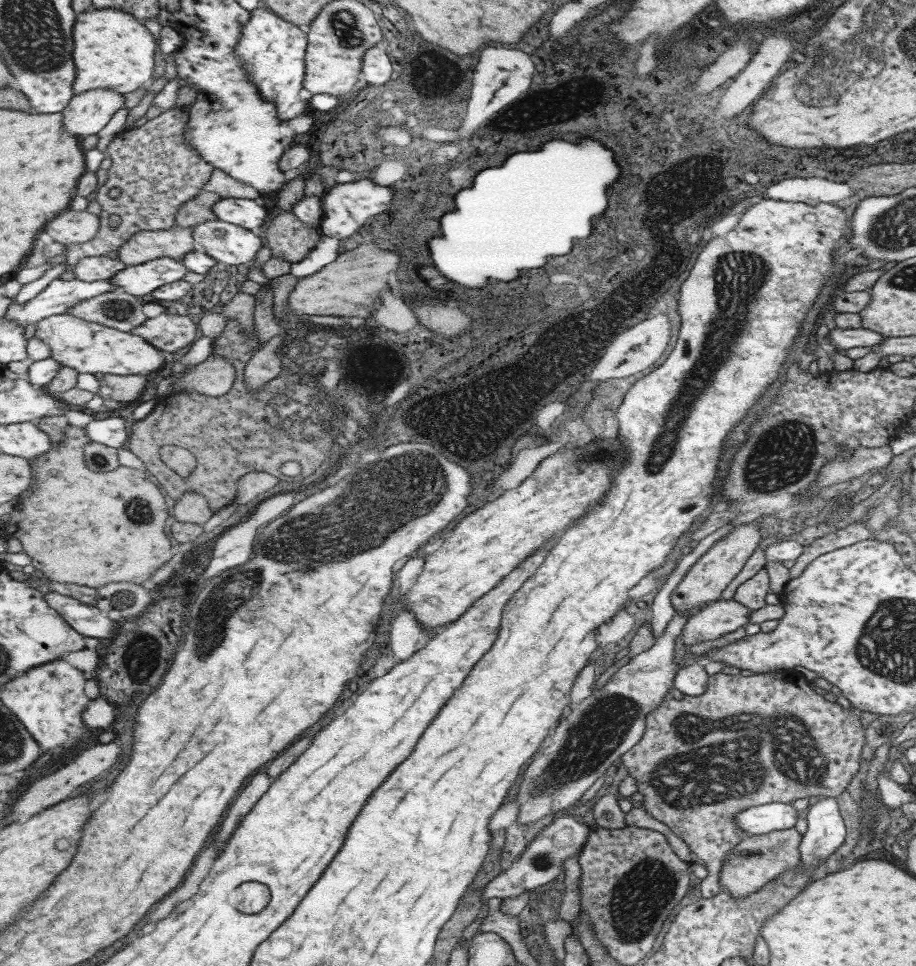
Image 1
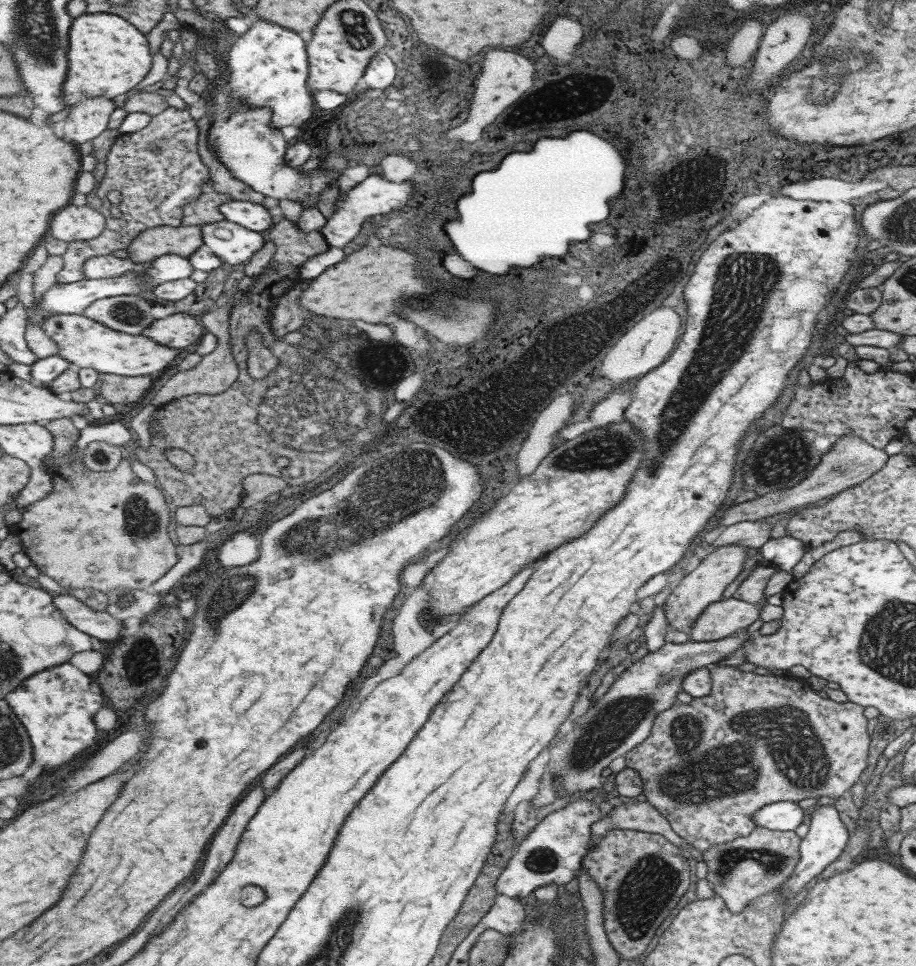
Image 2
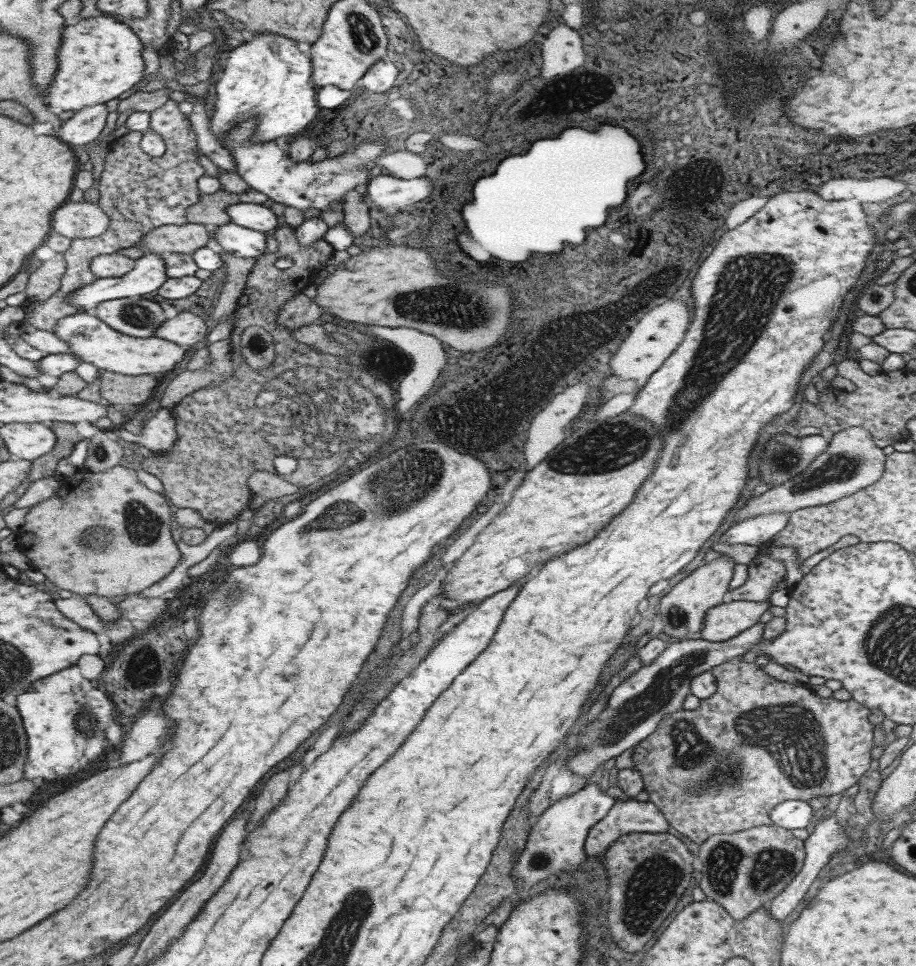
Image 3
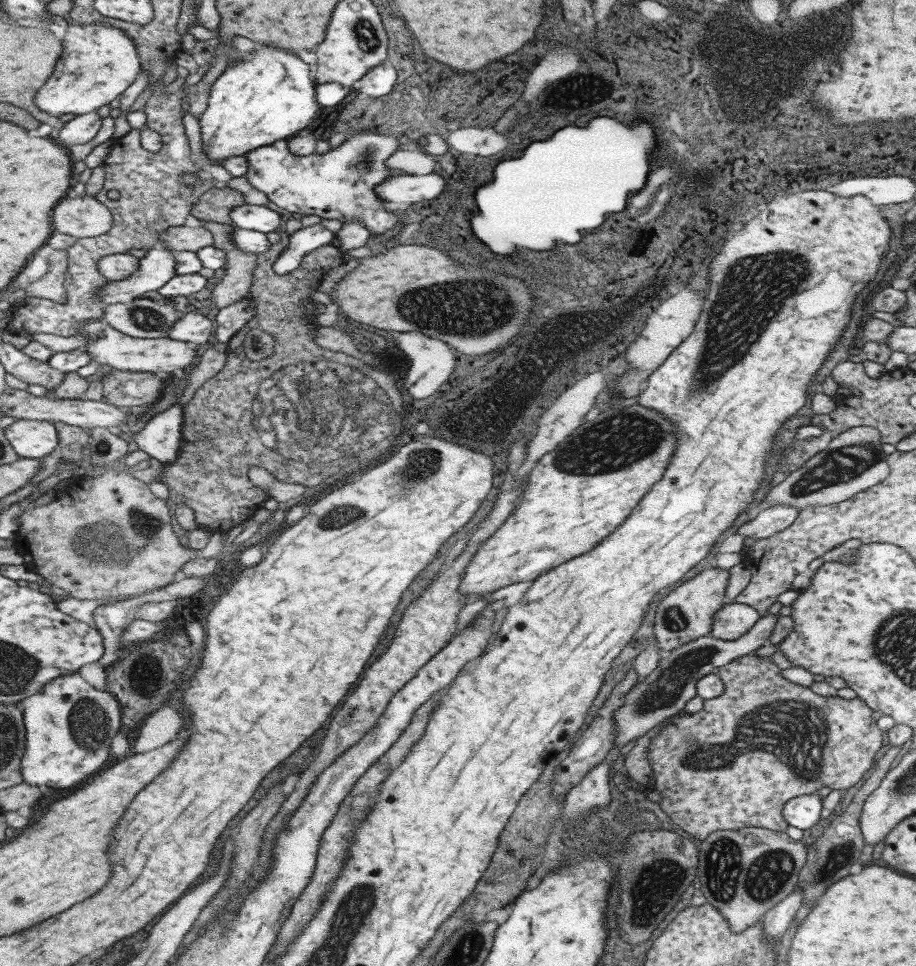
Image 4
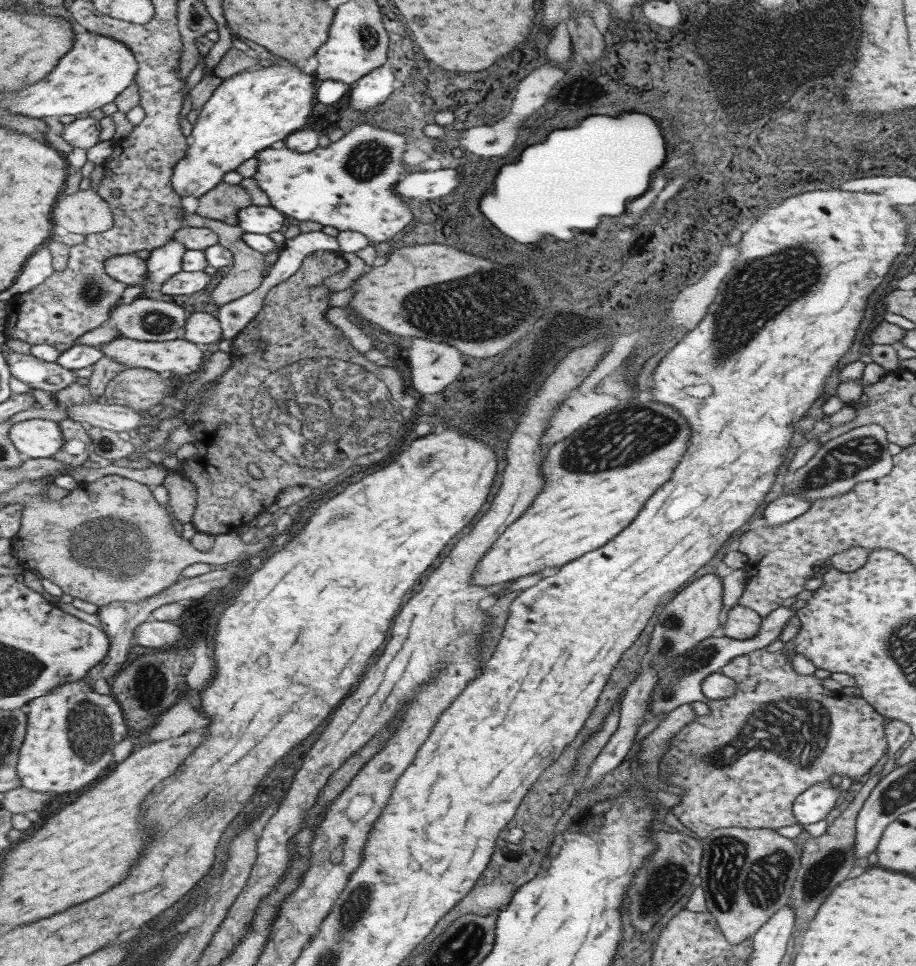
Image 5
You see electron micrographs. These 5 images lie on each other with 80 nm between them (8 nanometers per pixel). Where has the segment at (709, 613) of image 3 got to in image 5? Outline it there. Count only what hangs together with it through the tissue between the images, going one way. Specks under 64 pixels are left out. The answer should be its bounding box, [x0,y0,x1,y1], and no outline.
[717,604,762,640]

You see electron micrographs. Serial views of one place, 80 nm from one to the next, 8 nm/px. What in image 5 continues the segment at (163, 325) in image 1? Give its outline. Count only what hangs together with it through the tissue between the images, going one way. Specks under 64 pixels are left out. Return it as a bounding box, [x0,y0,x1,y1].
[182,312,222,344]

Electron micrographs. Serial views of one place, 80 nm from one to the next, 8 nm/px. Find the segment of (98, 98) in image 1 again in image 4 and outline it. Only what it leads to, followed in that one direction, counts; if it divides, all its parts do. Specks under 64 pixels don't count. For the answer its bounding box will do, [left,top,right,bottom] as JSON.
[59,111,103,145]

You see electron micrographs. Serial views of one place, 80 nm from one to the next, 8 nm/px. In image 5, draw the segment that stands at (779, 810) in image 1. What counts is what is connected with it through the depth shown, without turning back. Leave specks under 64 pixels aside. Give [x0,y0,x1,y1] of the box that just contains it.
[791,780,841,825]

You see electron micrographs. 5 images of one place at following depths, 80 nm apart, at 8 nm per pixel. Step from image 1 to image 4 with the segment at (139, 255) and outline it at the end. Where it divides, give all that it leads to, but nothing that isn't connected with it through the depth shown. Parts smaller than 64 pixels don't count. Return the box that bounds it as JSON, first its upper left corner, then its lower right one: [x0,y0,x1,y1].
[160,226,214,252]

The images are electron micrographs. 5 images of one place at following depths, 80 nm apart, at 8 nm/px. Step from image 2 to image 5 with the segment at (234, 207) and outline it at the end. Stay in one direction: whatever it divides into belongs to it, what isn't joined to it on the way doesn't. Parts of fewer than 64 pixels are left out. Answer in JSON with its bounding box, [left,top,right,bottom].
[238,206,285,234]

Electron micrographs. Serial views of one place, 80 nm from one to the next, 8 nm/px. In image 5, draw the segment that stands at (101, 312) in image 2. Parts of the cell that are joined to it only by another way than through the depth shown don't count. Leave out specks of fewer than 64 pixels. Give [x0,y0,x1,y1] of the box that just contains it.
[110,296,190,342]

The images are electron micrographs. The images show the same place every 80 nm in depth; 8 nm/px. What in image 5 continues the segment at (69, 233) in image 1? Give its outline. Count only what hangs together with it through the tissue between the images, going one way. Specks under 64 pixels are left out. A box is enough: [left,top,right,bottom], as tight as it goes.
[56,189,113,234]

